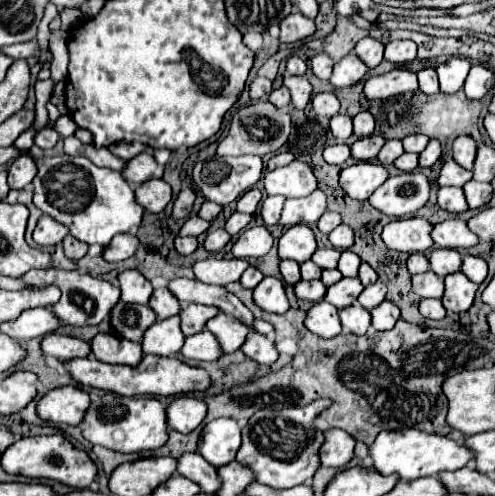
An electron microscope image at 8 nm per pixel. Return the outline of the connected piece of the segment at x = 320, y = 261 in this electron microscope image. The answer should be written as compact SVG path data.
M321 248L321 250L315 250L315 254L313 254L313 262L319 266L319 268L337 268L337 262L339 262L339 250L335 250L335 248L329 248L329 250L325 250L325 248Z

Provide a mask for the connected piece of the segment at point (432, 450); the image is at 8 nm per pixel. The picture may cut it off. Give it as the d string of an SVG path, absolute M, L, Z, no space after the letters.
M383 430L369 448L369 454L381 474L399 474L401 480L437 476L445 470L459 470L461 466L467 466L475 460L475 454L467 446L457 444L447 436L427 434L421 430Z

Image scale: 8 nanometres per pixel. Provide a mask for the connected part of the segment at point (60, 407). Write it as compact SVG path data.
M63 386L57 390L47 392L37 406L39 416L45 422L53 424L69 424L69 426L79 426L91 400L89 394L77 386Z

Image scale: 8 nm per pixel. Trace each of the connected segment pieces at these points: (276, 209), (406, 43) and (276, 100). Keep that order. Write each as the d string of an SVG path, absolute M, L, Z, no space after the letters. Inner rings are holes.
M267 196L263 200L263 208L261 208L261 216L265 220L265 226L273 226L279 222L283 204L285 204L285 196Z
M397 40L385 46L385 60L395 64L409 64L417 58L417 44L413 40Z
M281 86L281 88L273 90L273 92L269 94L269 102L271 102L273 106L277 106L277 108L283 108L283 106L289 106L289 102L291 102L291 96L289 96L289 90L287 90L285 86Z

